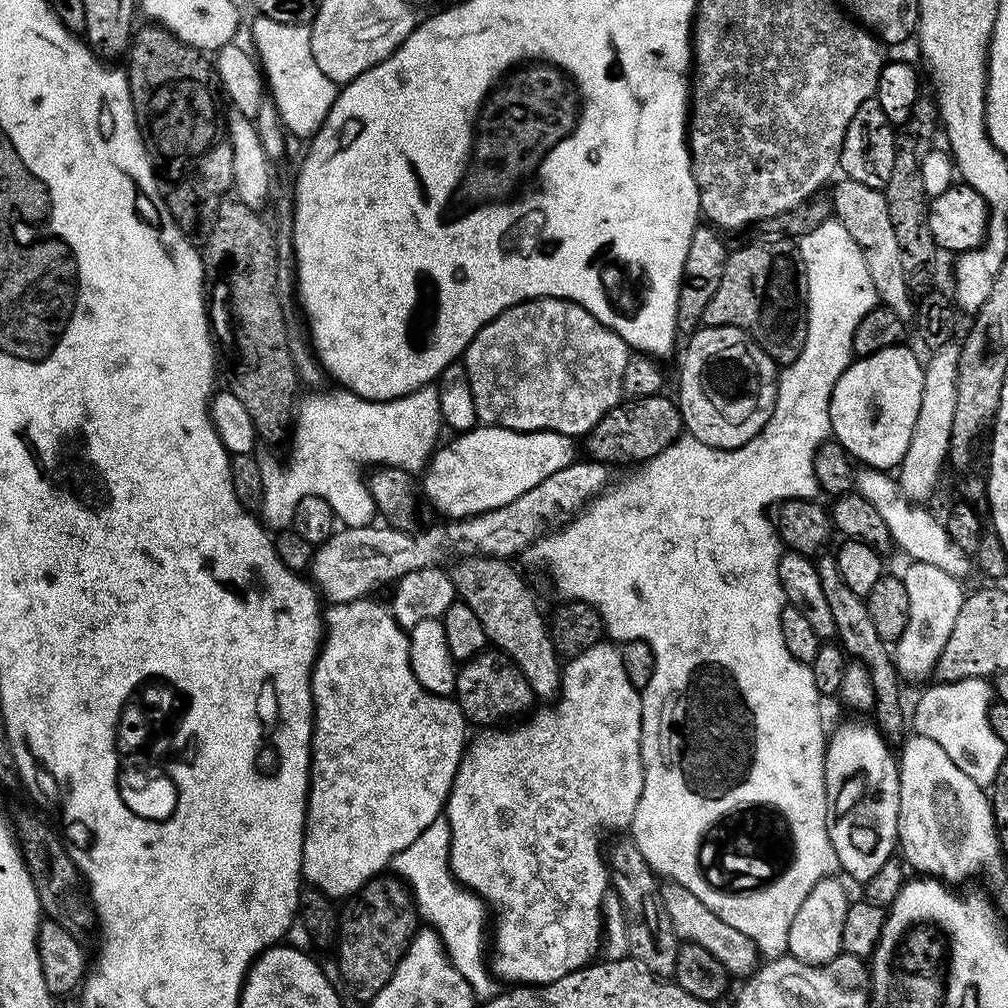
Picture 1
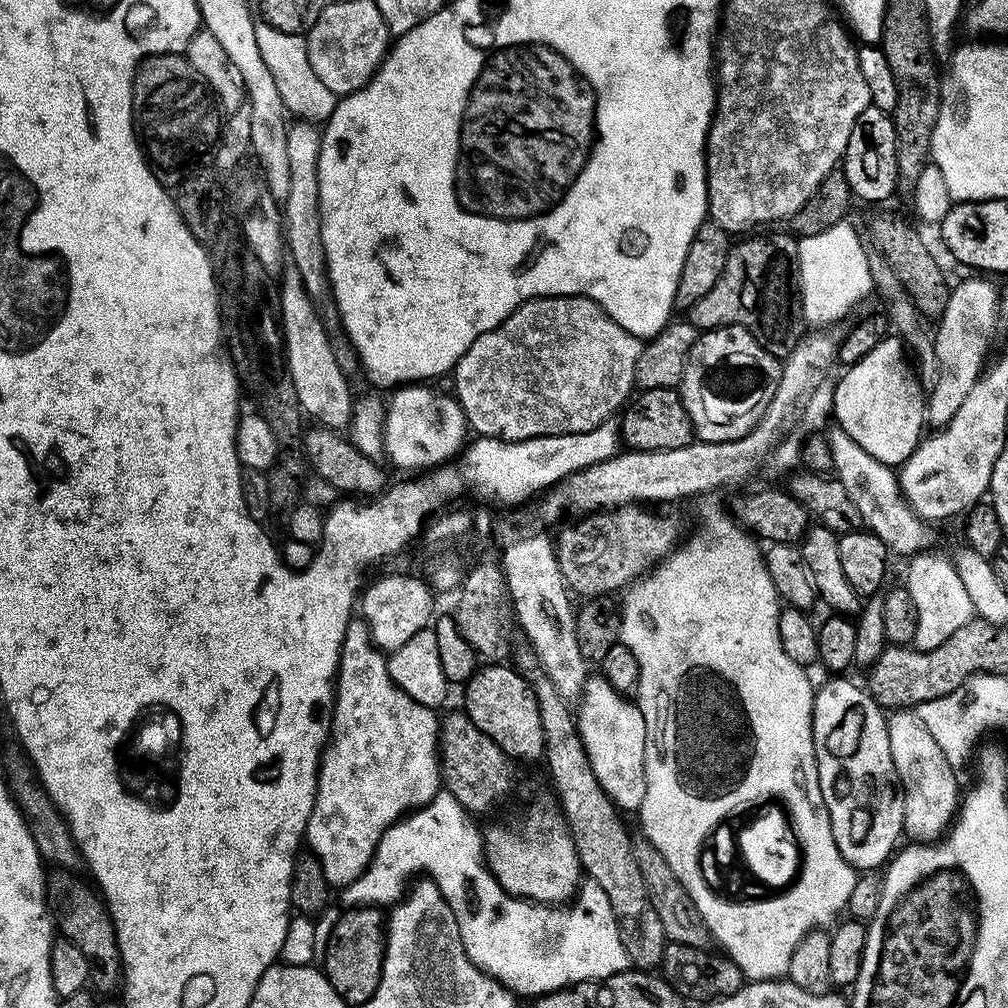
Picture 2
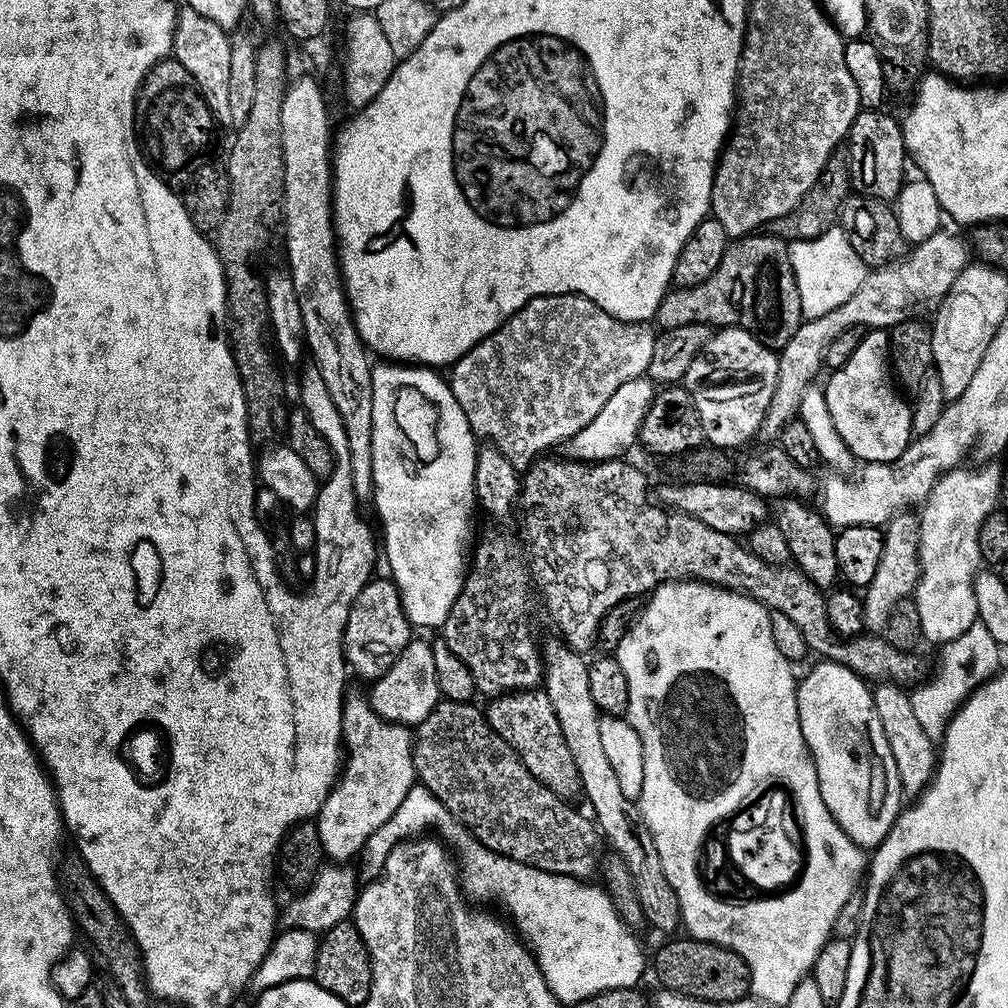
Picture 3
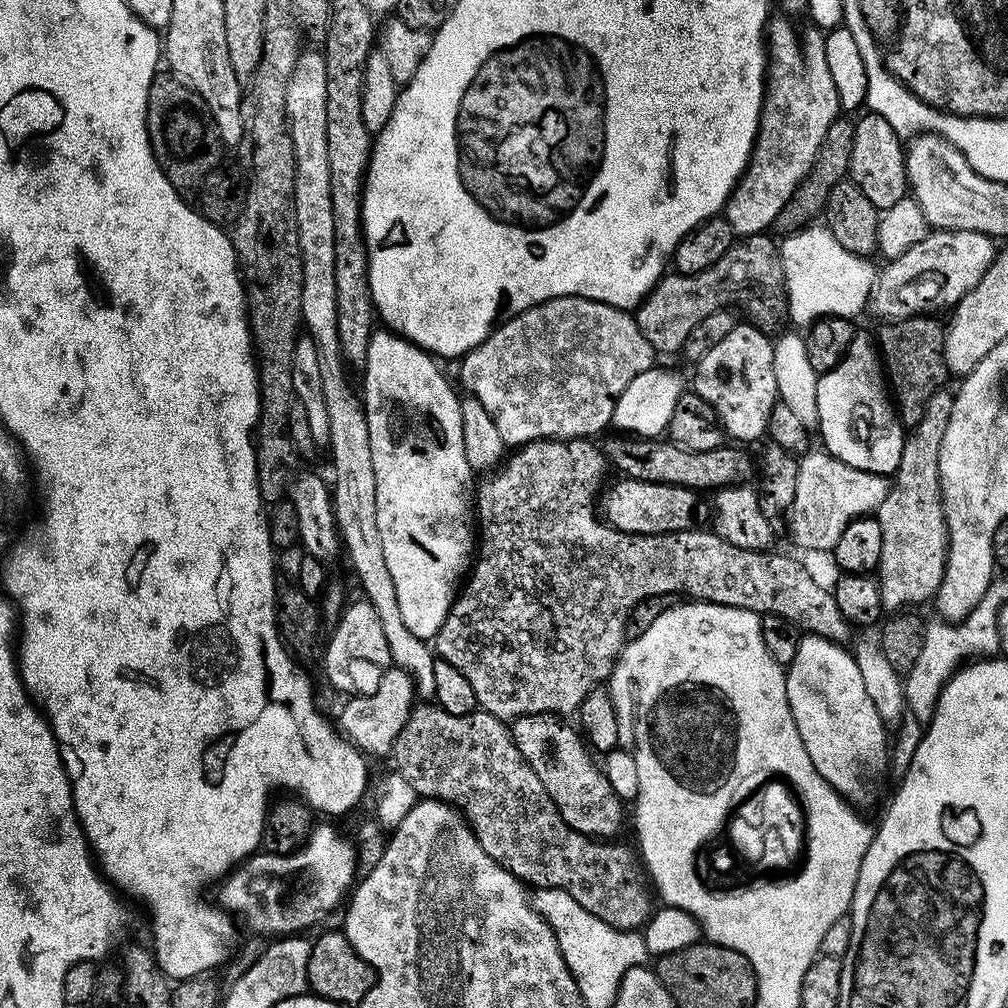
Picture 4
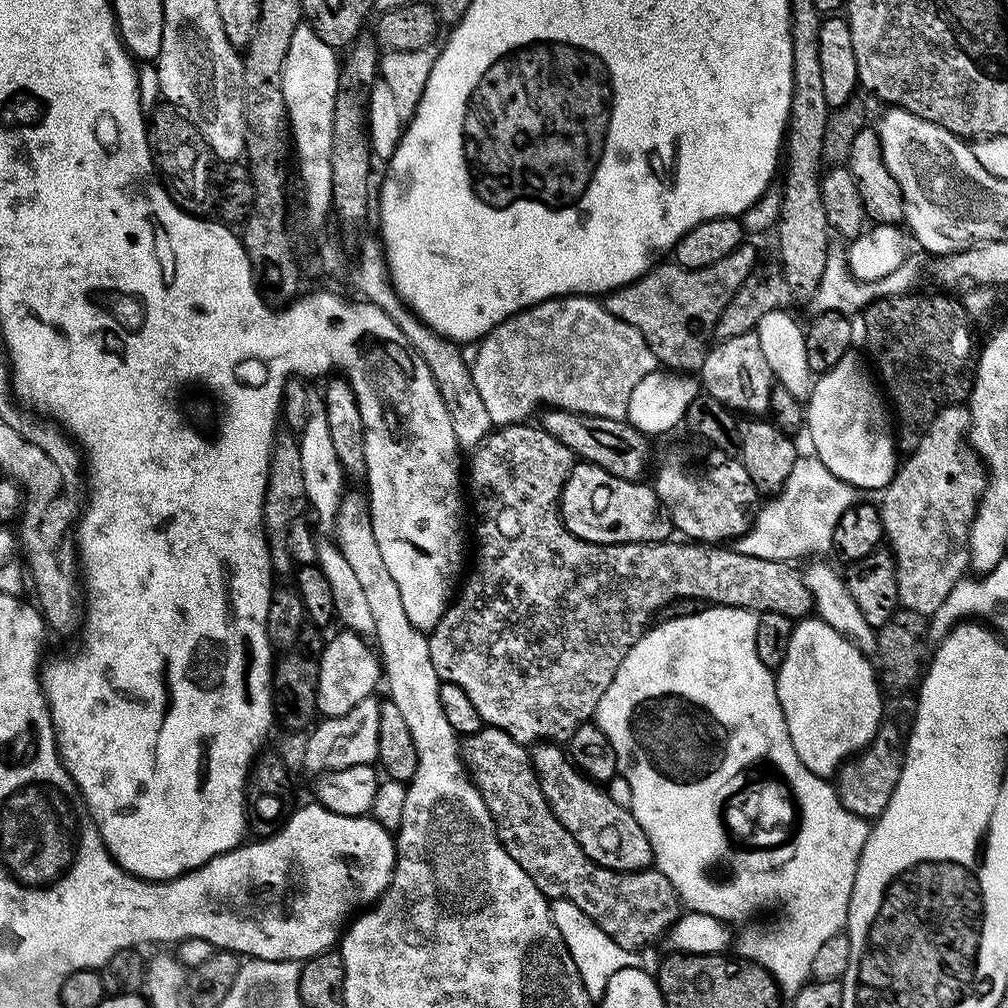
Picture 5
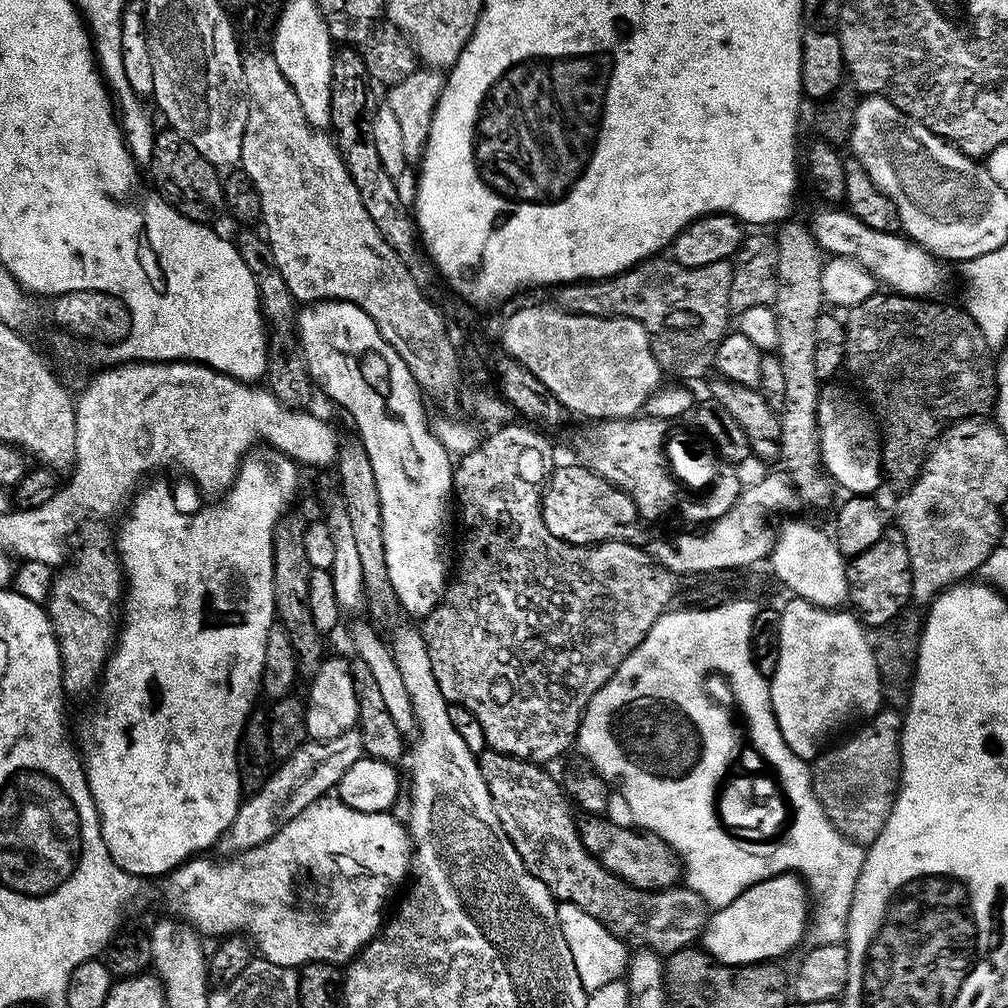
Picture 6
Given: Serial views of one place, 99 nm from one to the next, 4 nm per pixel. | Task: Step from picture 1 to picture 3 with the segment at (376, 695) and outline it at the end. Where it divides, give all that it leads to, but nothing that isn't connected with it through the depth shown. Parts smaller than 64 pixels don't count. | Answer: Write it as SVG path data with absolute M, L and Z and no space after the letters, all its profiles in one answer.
M349 691L345 695L342 730L346 759L332 793L314 817L325 857L332 862L348 862L351 856L359 857L367 839L394 814L417 783L412 757L413 729L383 720L372 709L365 693L363 696L360 692Z

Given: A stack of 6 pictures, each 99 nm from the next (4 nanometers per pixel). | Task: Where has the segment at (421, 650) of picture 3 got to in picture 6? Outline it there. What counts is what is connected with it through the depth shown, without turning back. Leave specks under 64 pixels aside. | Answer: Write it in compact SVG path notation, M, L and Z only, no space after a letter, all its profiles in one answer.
M353 730L338 738L307 742L294 750L294 754L286 760L279 761L276 773L269 775L252 796L241 803L238 814L231 826L225 830L218 841L218 848L224 851L225 857L235 856L237 852L245 852L256 848L262 842L274 838L306 806L310 806L321 796L331 793L342 779L365 755L359 731Z

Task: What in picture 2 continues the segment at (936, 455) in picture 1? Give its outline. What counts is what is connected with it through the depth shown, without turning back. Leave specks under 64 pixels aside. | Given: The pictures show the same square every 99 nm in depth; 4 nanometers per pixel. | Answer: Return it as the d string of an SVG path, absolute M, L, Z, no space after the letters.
M976 278L980 280L964 280L960 285L953 287L948 294L948 301L946 302L945 312L941 314L938 319L938 325L940 325L940 329L935 330L934 332L934 341L935 341L935 353L934 353L934 367L936 373L938 374L938 380L934 382L934 386L930 389L926 396L926 420L929 425L932 426L943 426L950 422L950 418L954 418L954 414L958 414L958 406L962 406L962 398L966 398L966 394L970 394L970 386L974 386L974 382L980 376L981 372L984 371L986 367L986 359L984 358L988 354L988 343L992 340L992 330L995 328L996 324L998 325L998 317L996 314L996 302L998 299L998 288L994 283L991 284L991 279L988 278Z

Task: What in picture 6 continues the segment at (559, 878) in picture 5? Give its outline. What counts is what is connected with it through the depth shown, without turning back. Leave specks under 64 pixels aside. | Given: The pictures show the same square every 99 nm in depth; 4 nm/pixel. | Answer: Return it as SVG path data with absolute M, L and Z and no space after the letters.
M491 750L479 753L478 759L482 778L486 782L486 790L490 790L492 805L498 814L502 830L510 838L514 850L518 850L518 858L522 858L526 870L534 874L534 878L541 880L557 901L586 910L586 914L598 918L598 922L602 922L602 926L606 926L606 930L610 930L617 938L623 940L625 945L640 944L636 946L643 946L647 951L655 952L664 958L671 952L693 947L703 937L710 908L697 892L687 886L664 888L661 892L647 892L635 888L622 878L610 874L610 870L606 870L588 853L586 846L582 846L580 841L577 821L575 819L572 821L573 809L561 781L555 780L547 772L549 770L547 767Z

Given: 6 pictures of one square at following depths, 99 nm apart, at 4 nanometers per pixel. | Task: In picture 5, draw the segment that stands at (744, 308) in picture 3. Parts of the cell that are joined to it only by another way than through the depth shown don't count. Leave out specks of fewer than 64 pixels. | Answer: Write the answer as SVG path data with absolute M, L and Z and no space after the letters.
M748 242L741 244L739 248L726 254L726 258L721 258L720 261L714 262L714 266L705 268L681 268L675 262L657 263L632 284L612 289L603 297L603 306L610 314L614 314L614 318L622 318L630 326L634 326L640 331L642 338L646 338L646 346L650 346L657 361L665 369L681 374L695 373L704 365L710 341L713 339L712 331L722 310L726 310L726 302L730 302L730 298L734 298L734 294L740 289L742 282L746 282L746 278L751 276L757 267L756 252L750 244Z

